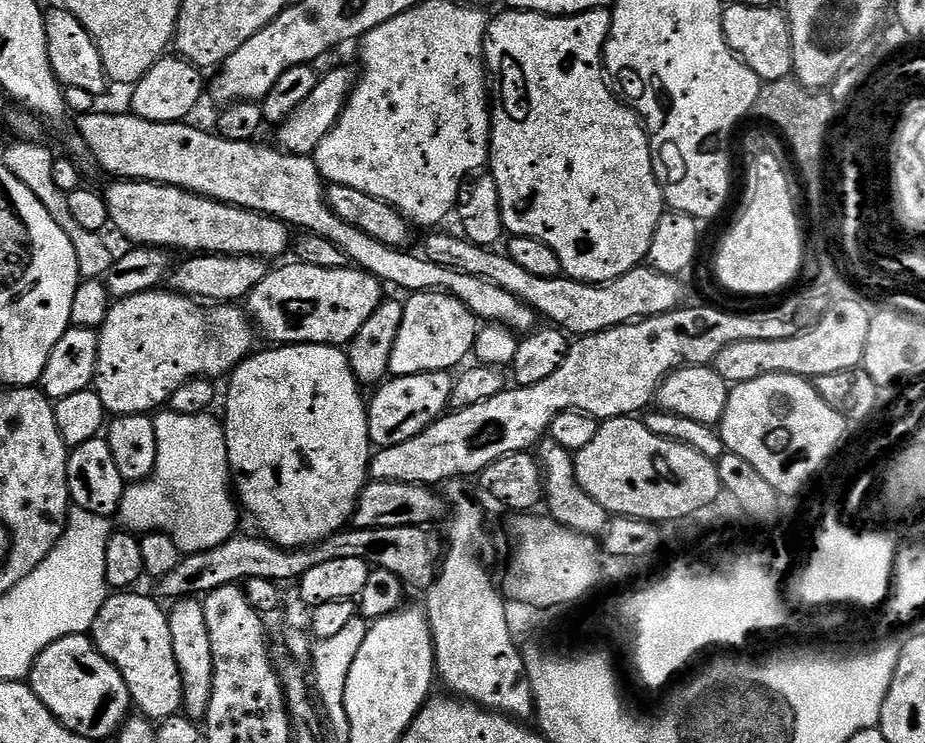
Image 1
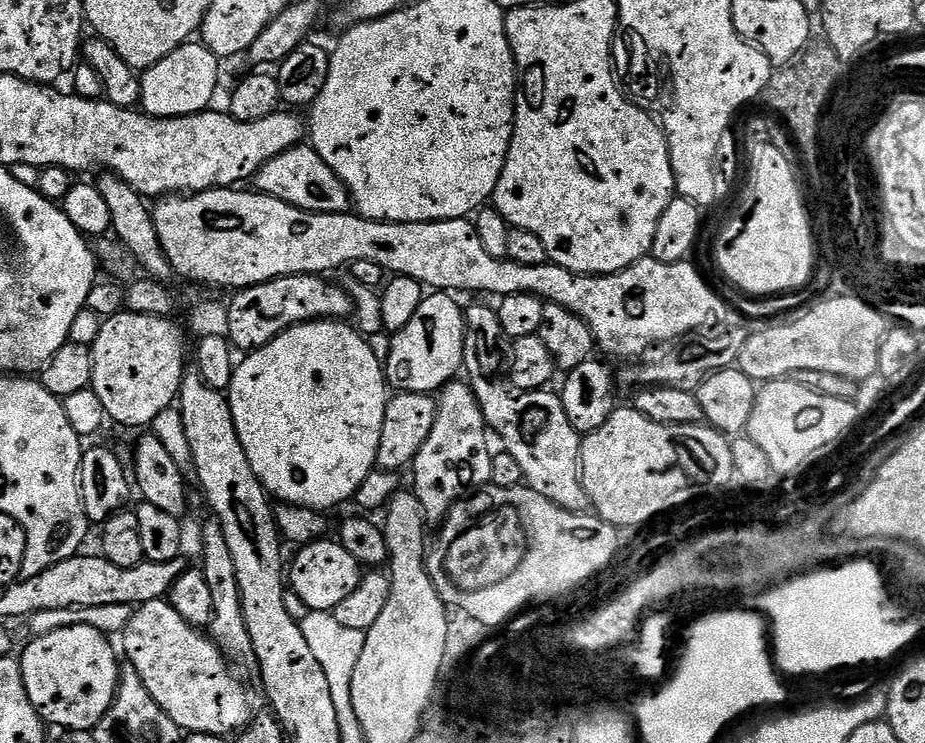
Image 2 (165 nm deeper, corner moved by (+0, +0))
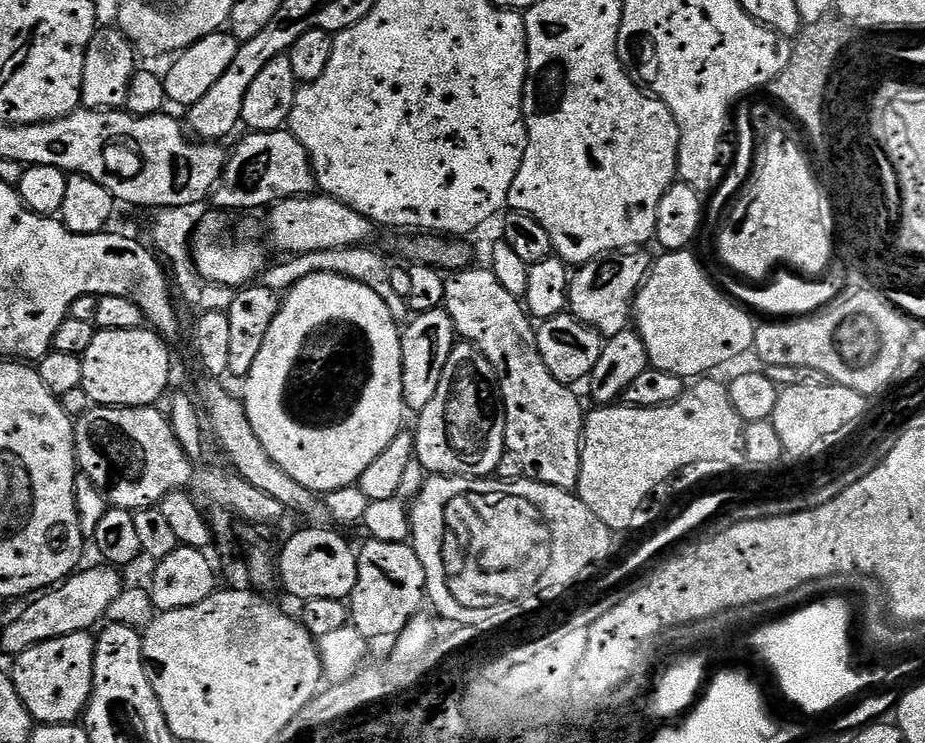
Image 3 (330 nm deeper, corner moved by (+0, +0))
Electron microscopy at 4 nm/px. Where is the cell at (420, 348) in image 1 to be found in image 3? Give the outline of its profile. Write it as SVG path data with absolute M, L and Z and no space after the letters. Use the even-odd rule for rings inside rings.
M443 307L429 312L413 315L407 321L400 337L402 342L402 390L404 391L405 409L420 413L428 405L430 398L438 391L438 382L442 382L442 370L446 370L446 358L450 358L453 348L458 343L456 327Z

